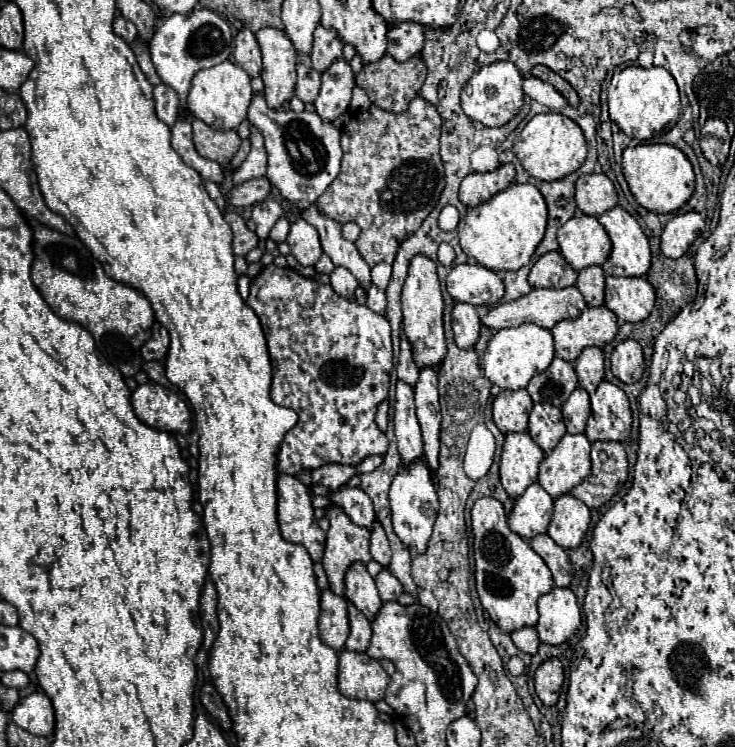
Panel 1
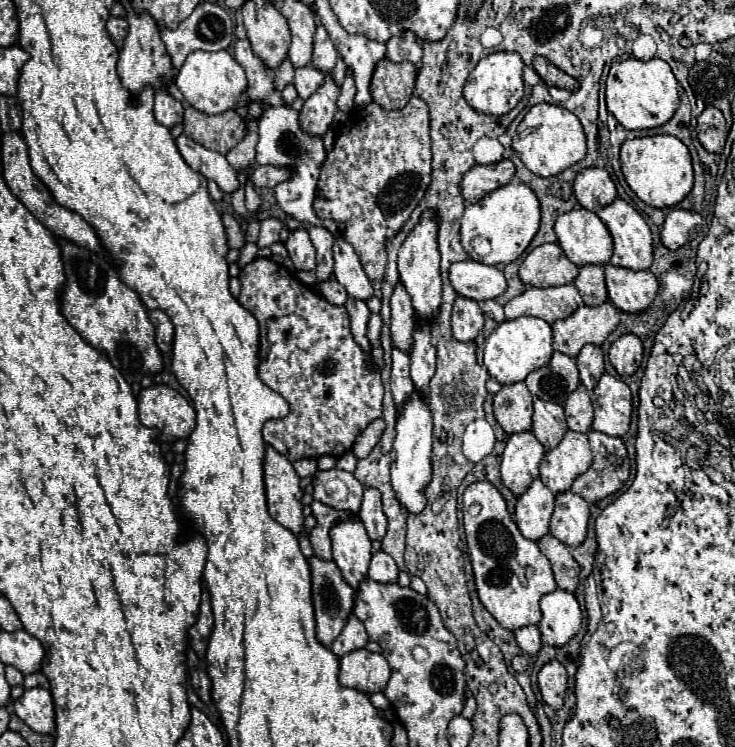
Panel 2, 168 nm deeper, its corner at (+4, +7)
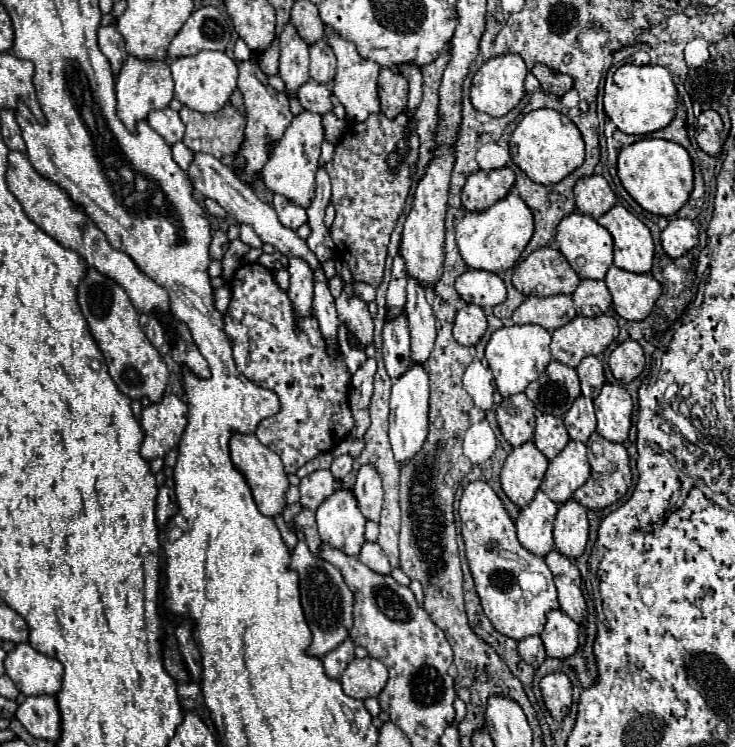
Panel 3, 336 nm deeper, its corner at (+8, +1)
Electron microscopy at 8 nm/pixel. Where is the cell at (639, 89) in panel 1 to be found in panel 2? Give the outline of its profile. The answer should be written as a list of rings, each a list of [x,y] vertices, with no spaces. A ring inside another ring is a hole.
[[[636,58],[620,60],[612,64],[606,80],[606,104],[608,112],[614,114],[626,130],[656,128],[666,124],[680,104],[678,80],[674,78],[672,68],[660,58],[652,58],[646,62]]]

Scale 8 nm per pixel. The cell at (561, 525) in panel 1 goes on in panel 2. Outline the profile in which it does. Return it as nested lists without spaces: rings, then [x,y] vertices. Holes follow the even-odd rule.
[[[570,490],[556,494],[556,508],[550,522],[552,536],[556,536],[562,544],[570,548],[576,548],[586,538],[588,520],[590,520],[590,508],[582,496]]]

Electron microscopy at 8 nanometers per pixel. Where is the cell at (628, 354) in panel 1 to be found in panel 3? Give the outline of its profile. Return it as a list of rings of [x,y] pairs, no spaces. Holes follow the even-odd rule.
[[[626,340],[626,342],[618,344],[608,358],[608,366],[616,380],[632,382],[646,366],[640,344],[634,340]]]

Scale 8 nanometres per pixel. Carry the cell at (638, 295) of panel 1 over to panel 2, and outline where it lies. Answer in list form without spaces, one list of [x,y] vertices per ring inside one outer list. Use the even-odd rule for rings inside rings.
[[[612,264],[604,266],[608,296],[622,312],[642,312],[646,310],[656,292],[658,280],[650,270],[628,270]]]

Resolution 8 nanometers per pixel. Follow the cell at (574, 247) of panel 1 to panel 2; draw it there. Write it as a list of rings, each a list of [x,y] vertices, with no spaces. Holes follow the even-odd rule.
[[[574,208],[556,220],[558,242],[576,266],[608,264],[612,256],[612,236],[596,212]]]

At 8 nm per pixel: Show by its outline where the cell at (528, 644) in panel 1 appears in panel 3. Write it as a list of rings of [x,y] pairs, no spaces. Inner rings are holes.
[[[528,636],[528,638],[520,640],[518,642],[518,654],[524,658],[524,662],[538,668],[546,658],[546,650],[544,650],[540,636]]]

